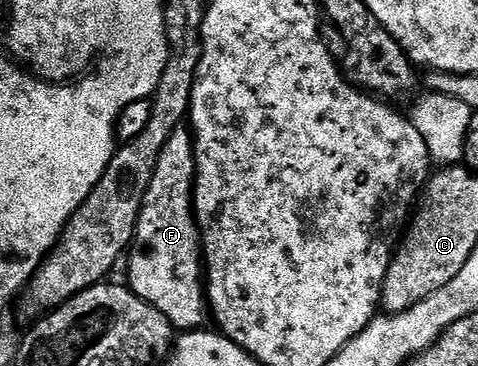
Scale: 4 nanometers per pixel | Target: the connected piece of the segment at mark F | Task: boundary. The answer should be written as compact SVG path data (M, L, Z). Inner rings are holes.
M189 127L172 130L160 158L156 174L148 182L148 194L140 210L134 242L128 249L128 287L148 301L178 330L198 330L208 320L204 291L204 264L200 259L200 233L194 219L194 137Z

